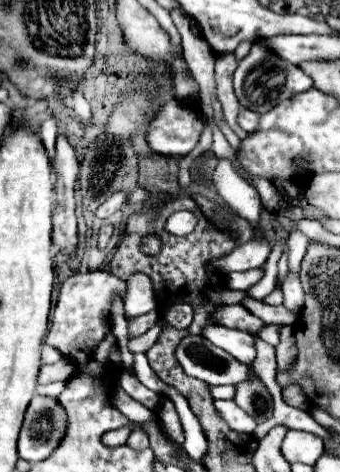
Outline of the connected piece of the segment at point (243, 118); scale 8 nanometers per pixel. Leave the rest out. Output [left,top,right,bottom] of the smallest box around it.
[238,107,260,133]

